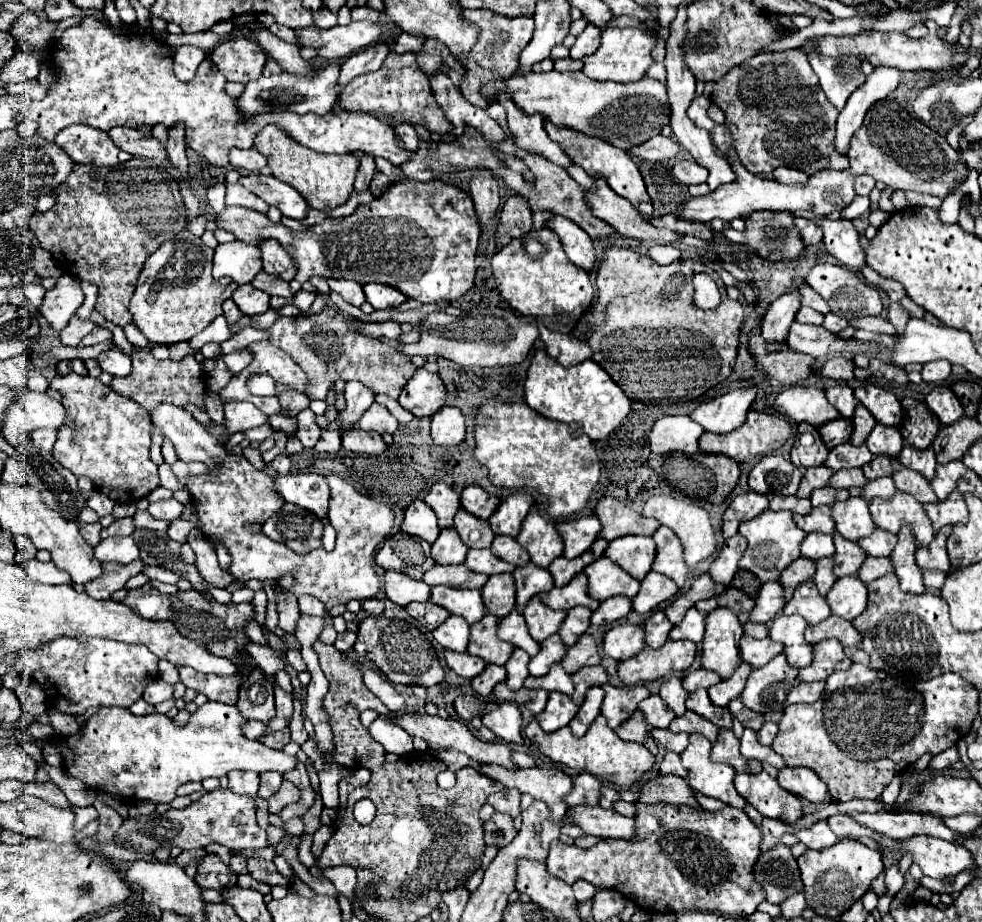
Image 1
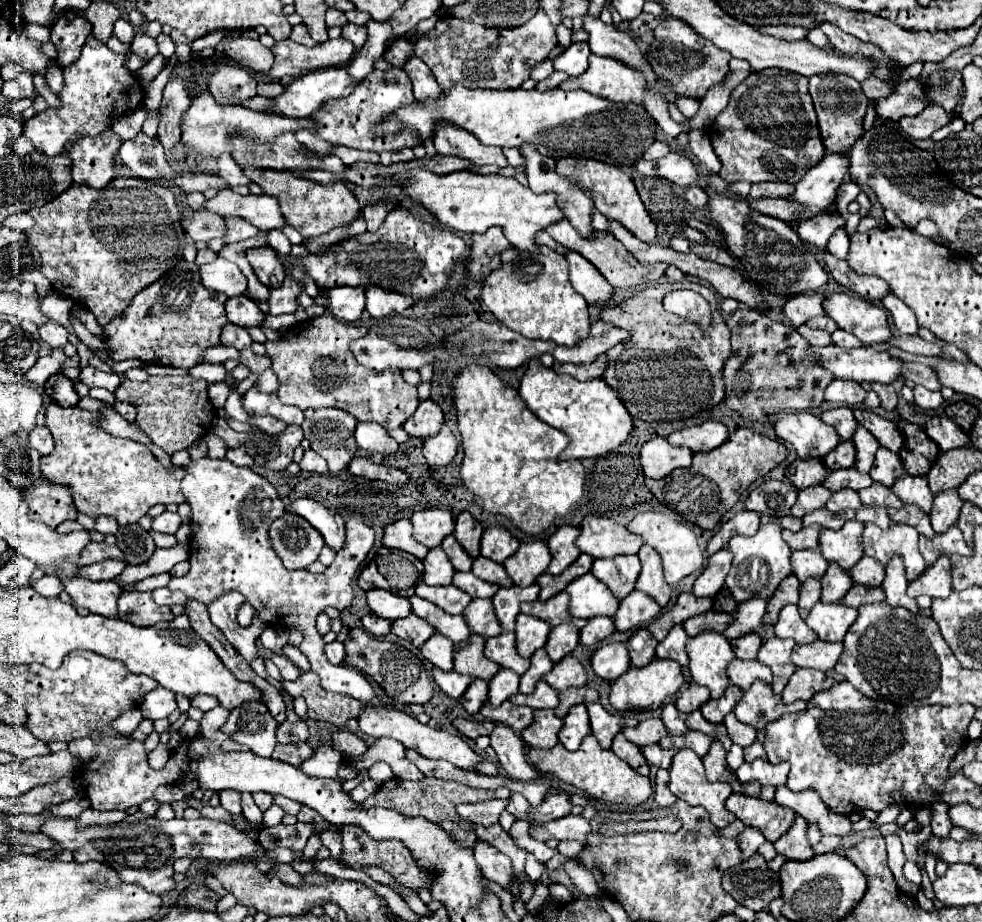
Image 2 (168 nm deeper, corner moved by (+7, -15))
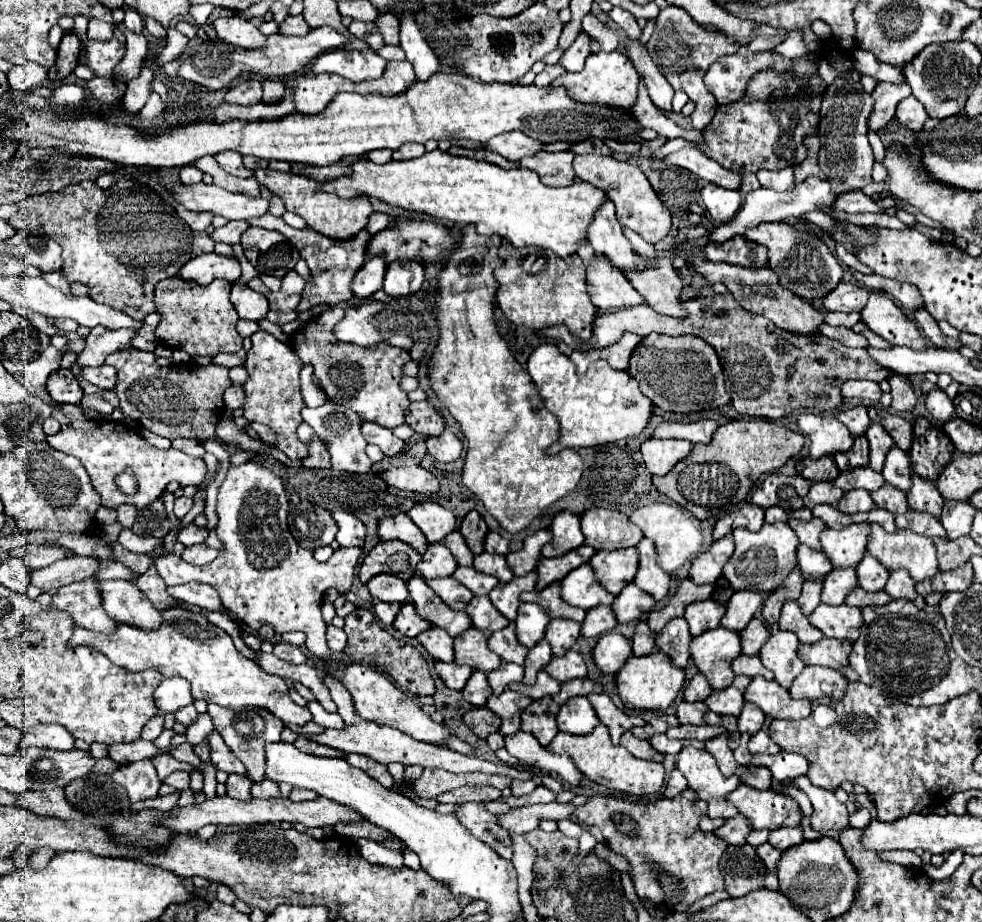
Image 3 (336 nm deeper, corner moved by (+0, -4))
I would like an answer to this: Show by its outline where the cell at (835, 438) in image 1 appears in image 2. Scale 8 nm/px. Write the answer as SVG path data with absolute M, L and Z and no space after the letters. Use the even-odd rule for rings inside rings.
M846 440L846 442L840 442L832 452L828 452L822 462L828 470L832 470L832 468L850 468L850 466L854 466L854 458L856 458L854 444L850 440Z

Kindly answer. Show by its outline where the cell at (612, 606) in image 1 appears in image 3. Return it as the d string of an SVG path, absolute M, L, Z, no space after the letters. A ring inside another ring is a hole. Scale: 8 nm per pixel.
M605 605L593 607L587 611L585 621L581 623L581 635L583 637L599 637L607 631L611 631L617 625L617 619L613 615L613 611Z

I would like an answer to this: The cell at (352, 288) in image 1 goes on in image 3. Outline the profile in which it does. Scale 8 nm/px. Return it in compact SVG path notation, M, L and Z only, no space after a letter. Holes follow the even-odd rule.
M381 255L367 259L365 265L363 265L363 269L359 269L359 273L355 275L355 281L353 281L353 293L355 293L355 297L367 299L375 291L379 291L383 287L385 269L387 269L387 263L385 263L385 259Z

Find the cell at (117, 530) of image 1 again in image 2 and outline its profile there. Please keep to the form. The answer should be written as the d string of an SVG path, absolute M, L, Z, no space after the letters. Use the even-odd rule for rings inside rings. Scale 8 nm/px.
M90 542L84 548L82 556L80 556L80 566L88 566L88 564L100 562L104 558L120 558L120 560L124 560L124 554L122 554L122 550L116 544L110 546L106 542Z

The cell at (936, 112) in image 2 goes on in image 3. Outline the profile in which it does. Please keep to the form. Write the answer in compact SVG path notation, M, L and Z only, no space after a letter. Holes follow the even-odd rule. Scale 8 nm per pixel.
M909 95L907 99L899 101L895 117L903 127L907 127L911 131L921 131L923 123L927 121L927 111L923 109L923 105L913 95Z

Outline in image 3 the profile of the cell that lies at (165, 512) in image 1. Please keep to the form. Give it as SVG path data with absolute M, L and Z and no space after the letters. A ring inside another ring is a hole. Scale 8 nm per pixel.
M177 497L177 499L175 499L175 509L173 509L173 513L175 513L177 519L181 519L191 507L193 507L193 499L191 499L191 497Z

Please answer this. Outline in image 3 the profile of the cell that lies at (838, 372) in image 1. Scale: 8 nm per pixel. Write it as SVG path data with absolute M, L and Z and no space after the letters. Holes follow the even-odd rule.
M845 381L843 385L845 399L865 399L877 403L881 399L881 389L873 381Z

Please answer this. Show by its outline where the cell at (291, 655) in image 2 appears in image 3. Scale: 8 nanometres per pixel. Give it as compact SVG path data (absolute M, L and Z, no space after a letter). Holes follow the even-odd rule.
M329 677L325 679L325 685L329 687L331 691L331 697L333 701L337 703L337 709L341 713L341 717L345 719L347 727L345 729L327 729L325 733L318 735L307 735L307 739L317 742L327 747L333 747L333 749L339 749L343 753L359 753L359 755L367 755L371 759L375 759L377 763L383 763L383 765L389 765L393 761L401 763L401 765L421 765L421 767L439 767L439 769L445 769L445 771L451 771L451 773L471 773L471 771L479 771L479 773L489 773L489 775L509 775L513 779L533 779L533 773L529 771L517 771L515 767L509 767L505 763L491 763L491 761L483 761L479 757L473 757L473 755L461 755L461 753L455 753L451 749L443 749L439 745L431 745L431 743L423 743L423 741L417 741L397 729L391 729L391 727L381 727L381 725L375 725L371 721L363 721L355 709L351 707L351 695L347 693L347 689L343 689L343 685L339 685L335 679L331 681Z

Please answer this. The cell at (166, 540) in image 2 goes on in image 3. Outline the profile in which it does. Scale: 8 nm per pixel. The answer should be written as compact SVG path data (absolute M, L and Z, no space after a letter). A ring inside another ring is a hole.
M191 523L189 527L185 527L185 529L183 529L181 533L179 533L177 541L189 547L189 545L197 545L197 543L205 543L207 535L209 535L209 529L205 529L205 527L197 527L195 523Z

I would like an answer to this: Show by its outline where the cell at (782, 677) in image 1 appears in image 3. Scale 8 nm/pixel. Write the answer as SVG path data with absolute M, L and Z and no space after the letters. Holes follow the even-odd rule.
M755 677L745 689L745 701L755 703L773 719L805 719L811 713L811 701L795 701L777 681Z

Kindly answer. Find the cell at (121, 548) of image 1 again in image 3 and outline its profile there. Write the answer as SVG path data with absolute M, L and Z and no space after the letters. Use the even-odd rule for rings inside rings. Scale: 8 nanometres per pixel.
M79 555L59 559L53 565L47 565L39 571L31 571L29 581L41 591L49 591L51 587L59 589L73 581L83 581L95 575L95 561L97 561L95 557L79 557Z

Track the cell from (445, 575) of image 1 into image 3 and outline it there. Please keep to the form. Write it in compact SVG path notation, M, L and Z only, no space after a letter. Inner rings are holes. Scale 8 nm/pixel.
M445 577L445 579L427 579L425 581L439 597L445 605L449 605L451 609L459 611L459 609L465 609L467 603L473 599L473 593L459 585L459 581L455 581L453 577Z

